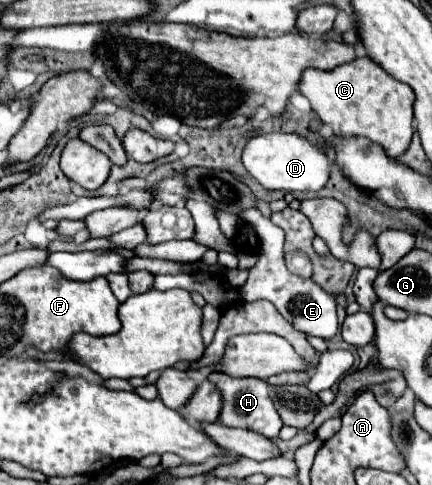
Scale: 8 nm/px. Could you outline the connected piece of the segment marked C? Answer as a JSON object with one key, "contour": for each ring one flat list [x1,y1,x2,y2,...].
{"contour":[[368,56,340,64,332,70,306,70,300,80,300,92,310,100,318,118,332,124,336,136,364,136,380,144,390,158,398,158,408,150,414,134,414,92,408,84,394,80]]}

